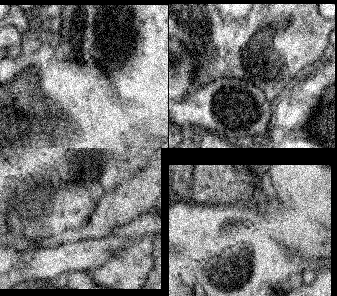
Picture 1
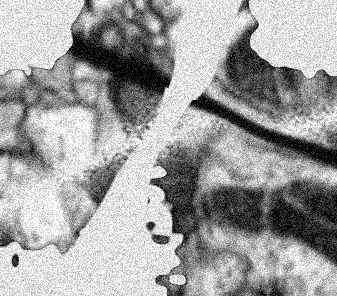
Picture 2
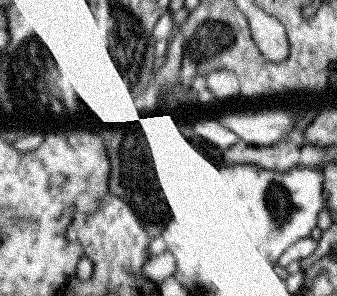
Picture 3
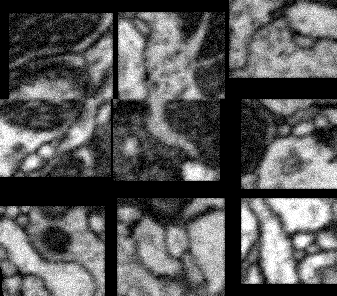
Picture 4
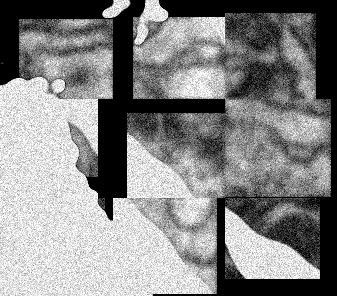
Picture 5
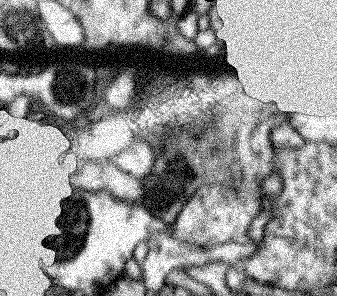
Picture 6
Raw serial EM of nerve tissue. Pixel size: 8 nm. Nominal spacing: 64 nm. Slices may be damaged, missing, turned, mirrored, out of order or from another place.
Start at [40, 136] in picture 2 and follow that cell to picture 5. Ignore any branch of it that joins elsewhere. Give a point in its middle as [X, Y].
[196, 93]

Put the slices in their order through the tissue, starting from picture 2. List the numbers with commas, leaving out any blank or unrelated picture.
2, 4, 5, 3, 6, 1

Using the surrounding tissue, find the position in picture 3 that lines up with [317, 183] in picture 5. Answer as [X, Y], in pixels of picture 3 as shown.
[15, 177]

